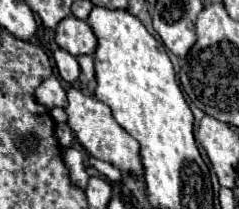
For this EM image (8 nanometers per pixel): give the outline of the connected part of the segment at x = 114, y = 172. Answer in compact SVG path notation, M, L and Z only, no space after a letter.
M89 157L89 163L95 167L95 169L99 169L107 179L111 179L111 181L121 181L121 171L117 169L117 167L113 167L113 165L109 165L109 163L105 163L105 161L101 161L101 159L95 159L95 157Z

